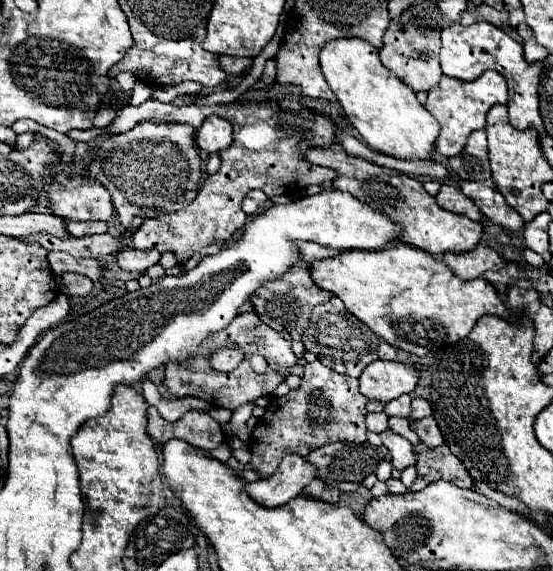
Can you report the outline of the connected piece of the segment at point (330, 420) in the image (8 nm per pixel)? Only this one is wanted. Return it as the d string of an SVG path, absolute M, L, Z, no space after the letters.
M318 359L308 363L304 367L302 385L280 399L272 399L266 413L258 419L248 441L252 451L252 467L260 471L262 477L268 477L288 453L308 455L310 451L336 441L364 443L366 403L368 397L360 393L356 379L324 367Z

